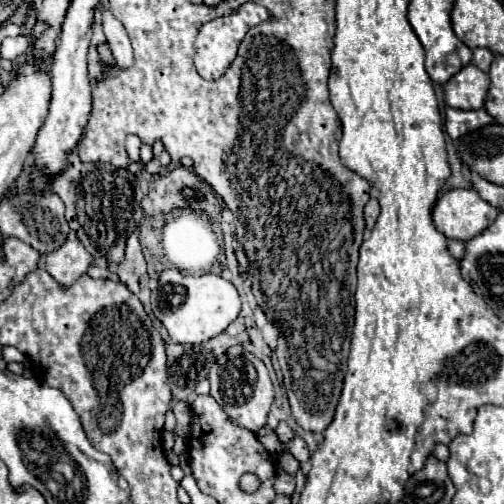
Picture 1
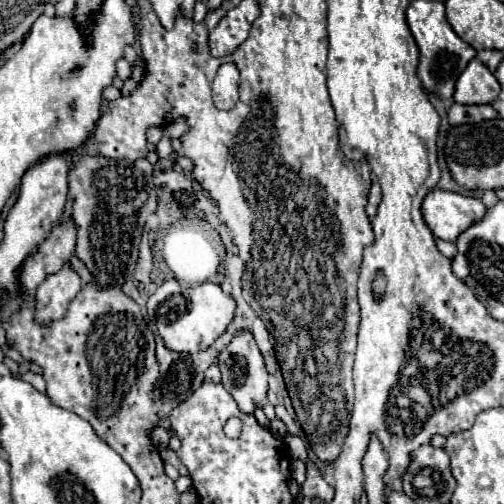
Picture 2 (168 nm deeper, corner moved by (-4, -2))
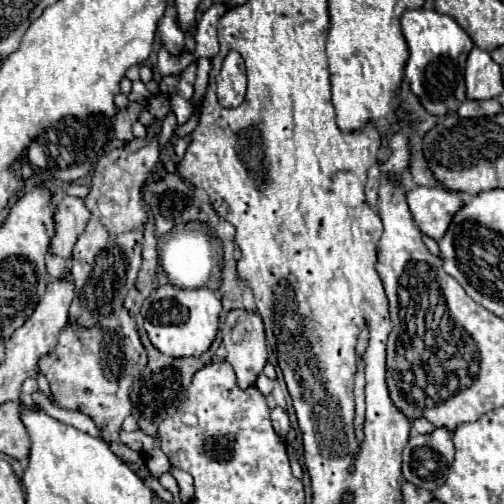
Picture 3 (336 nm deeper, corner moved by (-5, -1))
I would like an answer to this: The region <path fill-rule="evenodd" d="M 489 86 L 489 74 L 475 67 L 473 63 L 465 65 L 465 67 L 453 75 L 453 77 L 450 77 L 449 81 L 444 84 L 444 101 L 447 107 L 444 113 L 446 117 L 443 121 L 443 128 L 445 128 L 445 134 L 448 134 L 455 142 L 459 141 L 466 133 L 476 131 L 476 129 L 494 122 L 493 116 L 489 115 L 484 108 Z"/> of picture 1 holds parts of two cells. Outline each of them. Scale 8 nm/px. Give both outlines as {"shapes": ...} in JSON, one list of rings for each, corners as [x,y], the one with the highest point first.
{"shapes":[[[[469,63],[444,84],[444,101],[455,109],[482,109],[489,86],[489,74]]],[[[447,106],[444,114],[446,116],[443,121],[445,134],[448,134],[455,142],[466,133],[476,131],[476,129],[494,122],[493,116],[489,115],[485,108],[463,110]]]]}

